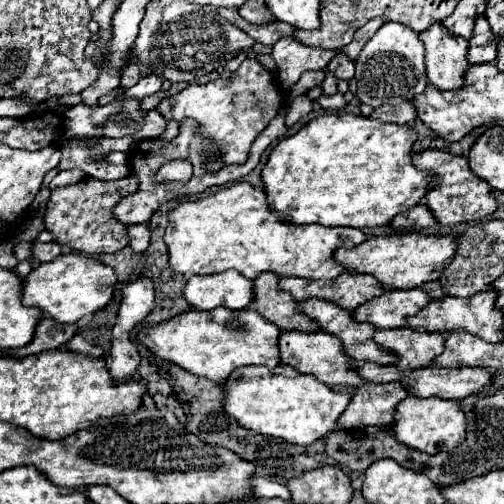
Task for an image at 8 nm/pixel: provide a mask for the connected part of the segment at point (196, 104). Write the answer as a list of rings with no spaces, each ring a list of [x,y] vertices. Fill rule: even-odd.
[[[246,58],[230,78],[218,78],[204,86],[190,84],[176,96],[164,98],[158,104],[158,110],[164,118],[174,118],[176,122],[182,118],[194,118],[202,126],[204,136],[220,146],[220,156],[206,164],[208,170],[220,170],[226,164],[244,164],[254,138],[276,116],[280,102],[284,100],[282,94],[284,92],[276,86],[274,76],[256,60]]]

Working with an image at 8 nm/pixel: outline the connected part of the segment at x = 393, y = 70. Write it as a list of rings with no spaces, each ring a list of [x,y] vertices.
[[[386,22],[362,48],[356,58],[356,96],[360,102],[370,104],[372,108],[384,104],[402,104],[414,100],[426,86],[426,70],[424,70],[424,44],[418,38],[418,32],[410,30],[398,22]]]

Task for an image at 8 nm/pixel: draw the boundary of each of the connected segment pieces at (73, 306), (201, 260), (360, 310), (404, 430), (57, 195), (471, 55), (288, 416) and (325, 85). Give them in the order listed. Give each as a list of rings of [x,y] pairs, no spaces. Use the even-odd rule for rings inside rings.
[[[70,252],[70,254],[60,254],[50,262],[38,264],[24,278],[22,304],[40,308],[46,316],[62,324],[74,324],[80,318],[92,316],[96,310],[104,308],[112,300],[114,290],[116,290],[116,274],[110,266],[100,264],[94,258]]]
[[[238,182],[230,188],[224,188],[208,198],[196,200],[196,202],[180,202],[176,208],[168,212],[168,222],[172,230],[166,230],[164,242],[168,246],[170,254],[170,268],[174,272],[180,272],[184,276],[192,274],[218,274],[226,270],[238,270],[246,278],[254,280],[260,272],[274,272],[278,276],[298,276],[308,280],[332,280],[338,274],[344,272],[344,266],[340,266],[334,260],[334,250],[344,246],[352,248],[356,244],[362,244],[366,240],[366,234],[360,228],[332,228],[332,226],[296,226],[290,222],[284,222],[278,218],[276,212],[268,210],[266,194],[248,182]]]
[[[420,288],[388,290],[382,296],[360,304],[352,312],[352,318],[358,322],[368,322],[374,328],[402,328],[406,326],[406,318],[414,316],[428,302],[430,296]]]
[[[408,396],[404,398],[396,410],[394,410],[394,424],[390,426],[394,438],[408,448],[414,448],[418,452],[426,454],[438,454],[448,452],[454,446],[458,446],[464,440],[466,434],[466,418],[456,400],[444,400],[438,396],[432,398],[416,398]]]
[[[132,174],[114,182],[104,182],[104,180],[86,176],[78,184],[58,188],[52,192],[48,206],[46,206],[46,214],[44,214],[46,230],[54,234],[56,242],[68,244],[72,250],[84,252],[88,256],[116,252],[116,250],[122,250],[126,244],[134,252],[142,254],[150,244],[148,226],[146,224],[128,226],[128,236],[126,236],[126,226],[112,218],[112,208],[116,206],[116,202],[134,190],[136,190],[136,178]]]
[[[478,16],[474,24],[474,34],[468,40],[468,62],[484,64],[484,62],[492,62],[494,58],[496,58],[494,34],[488,26],[488,20],[484,16]]]
[[[278,364],[272,370],[266,366],[236,368],[224,384],[224,394],[226,414],[236,418],[242,428],[300,446],[308,446],[328,432],[340,430],[336,424],[338,416],[350,402],[348,392],[332,392],[314,376],[304,376],[286,364]]]
[[[324,70],[324,74],[326,74],[326,78],[324,78],[324,82],[322,82],[322,96],[332,96],[332,94],[336,94],[338,90],[336,90],[336,84],[338,84],[338,78],[332,74],[332,72],[328,72],[328,70]]]

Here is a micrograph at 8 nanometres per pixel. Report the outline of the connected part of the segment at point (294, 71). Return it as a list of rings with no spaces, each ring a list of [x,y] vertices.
[[[286,36],[280,38],[274,46],[270,56],[274,58],[278,70],[286,74],[286,88],[296,84],[296,80],[308,72],[308,70],[322,70],[334,56],[334,50],[324,50],[324,48],[310,48],[294,38]]]

